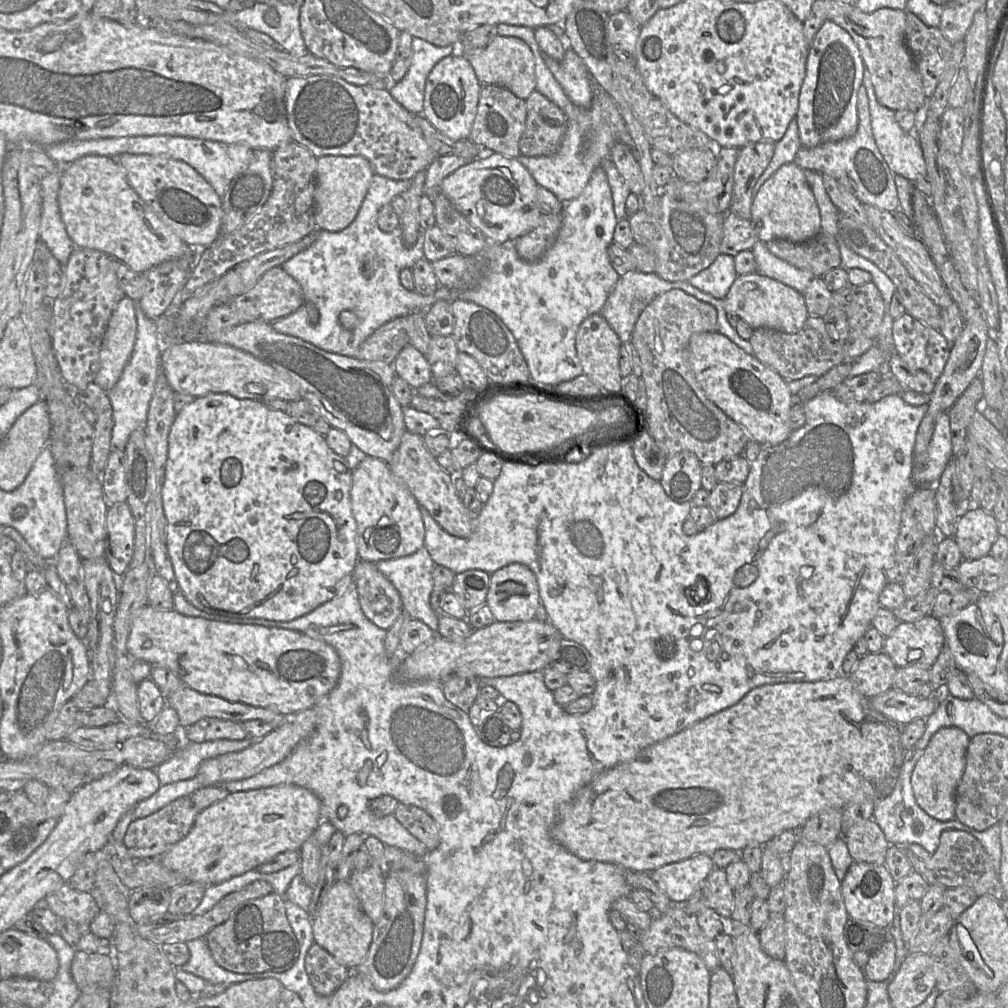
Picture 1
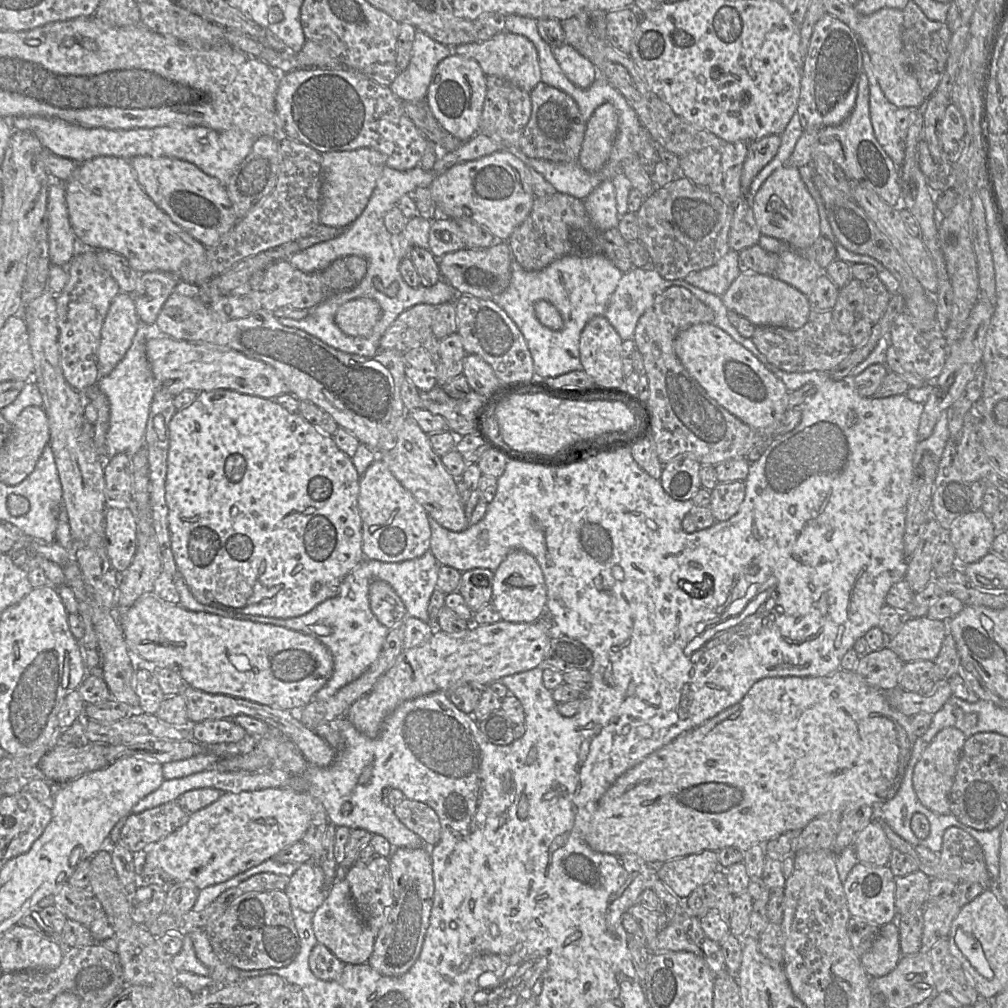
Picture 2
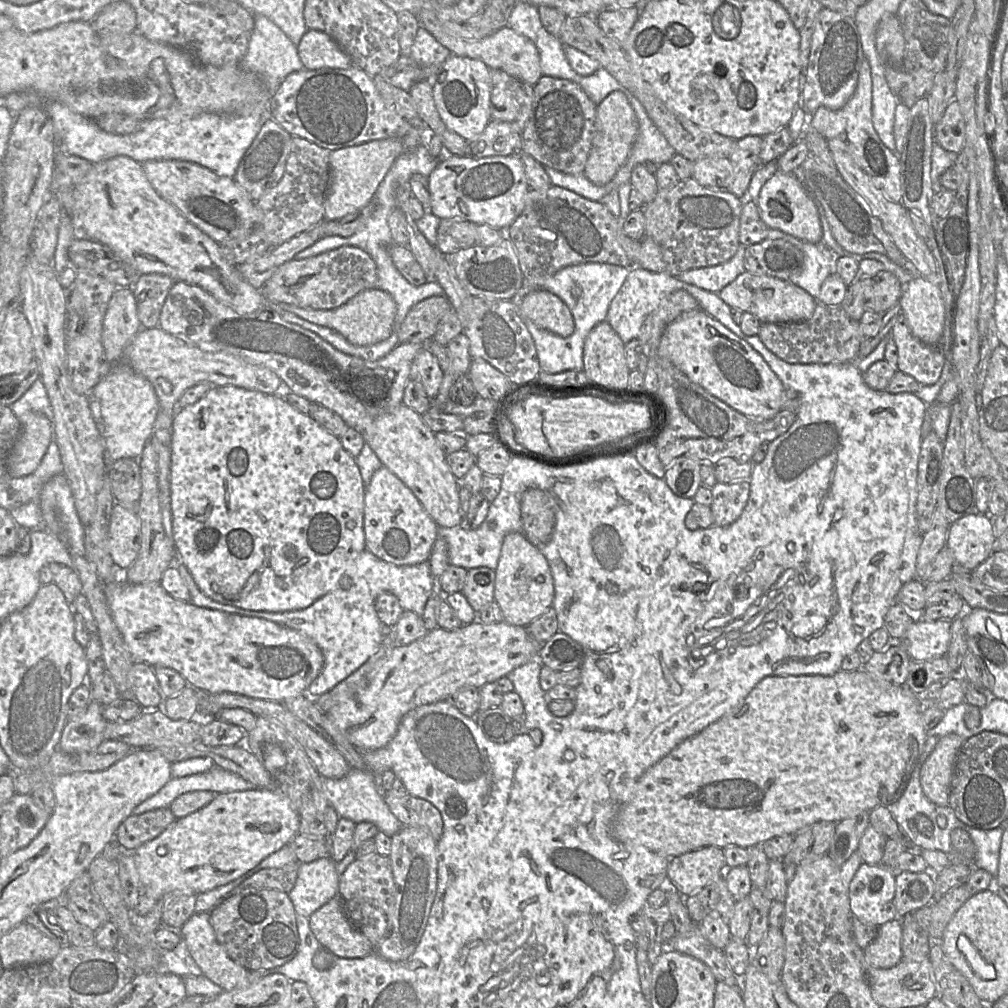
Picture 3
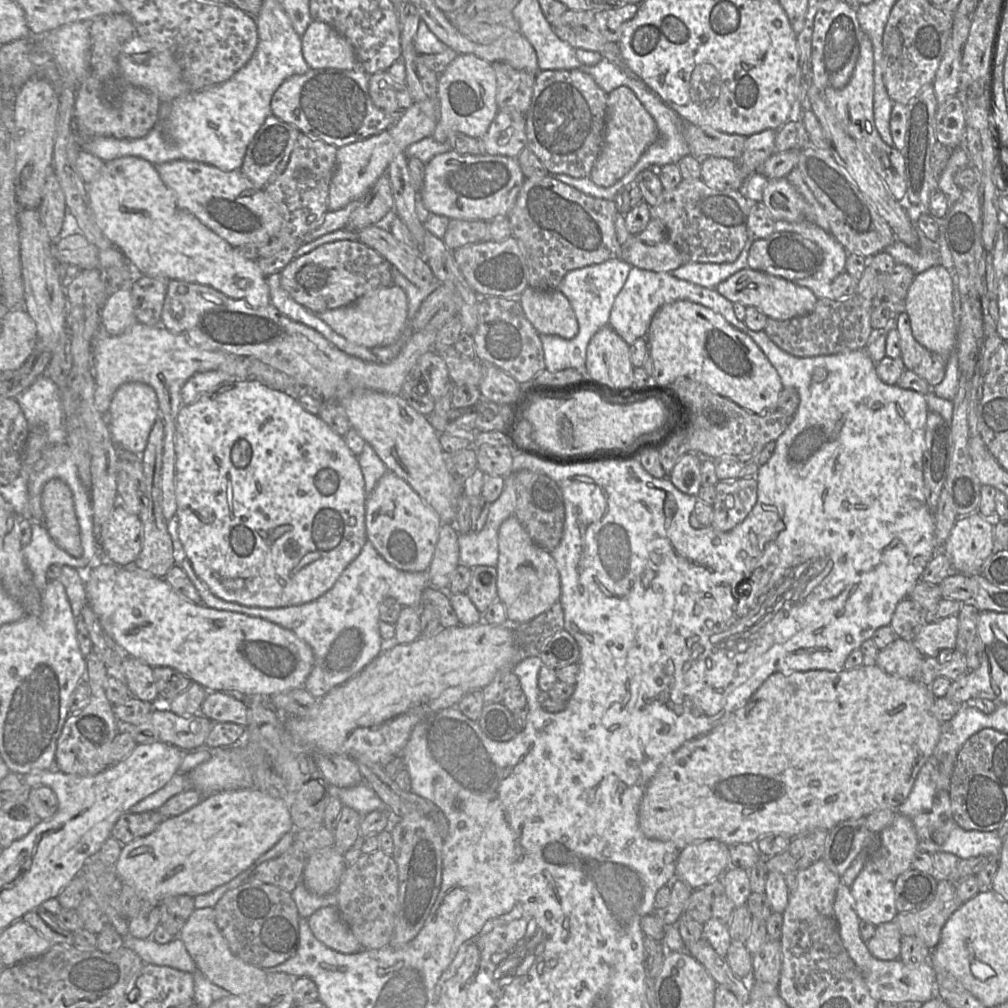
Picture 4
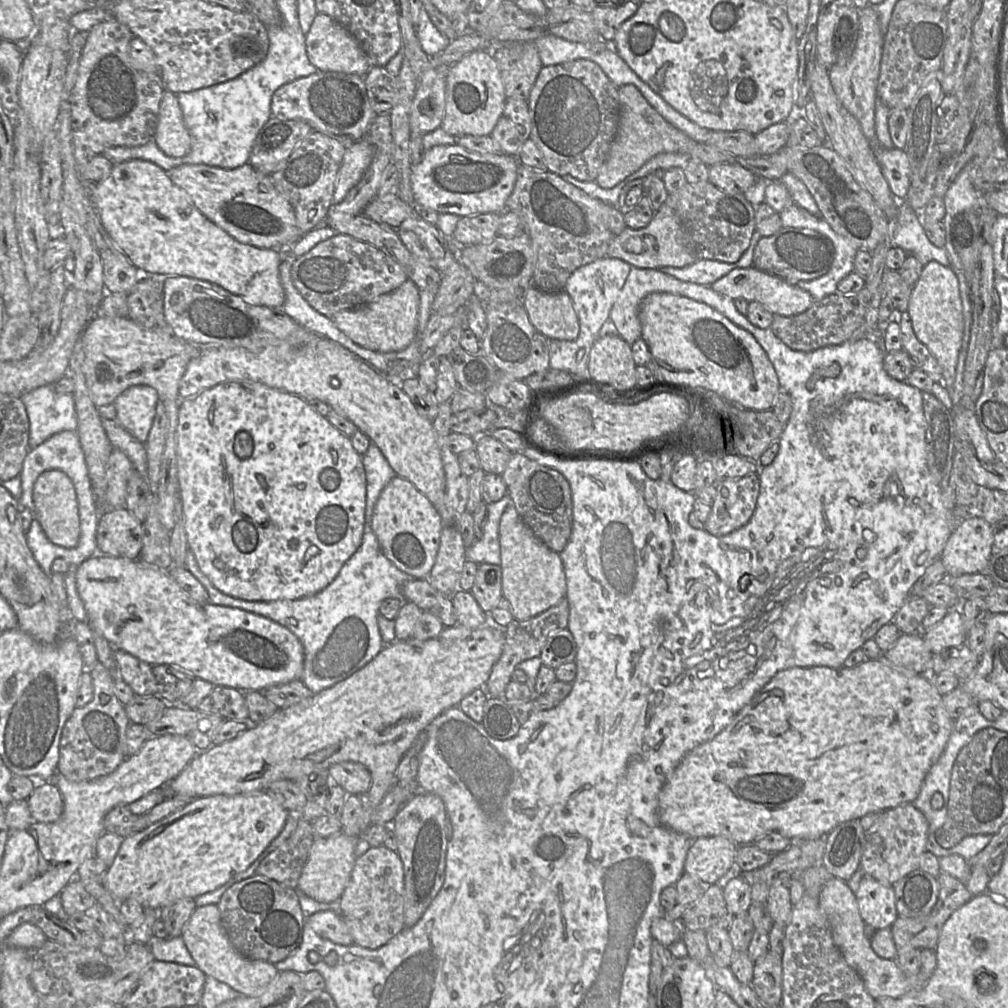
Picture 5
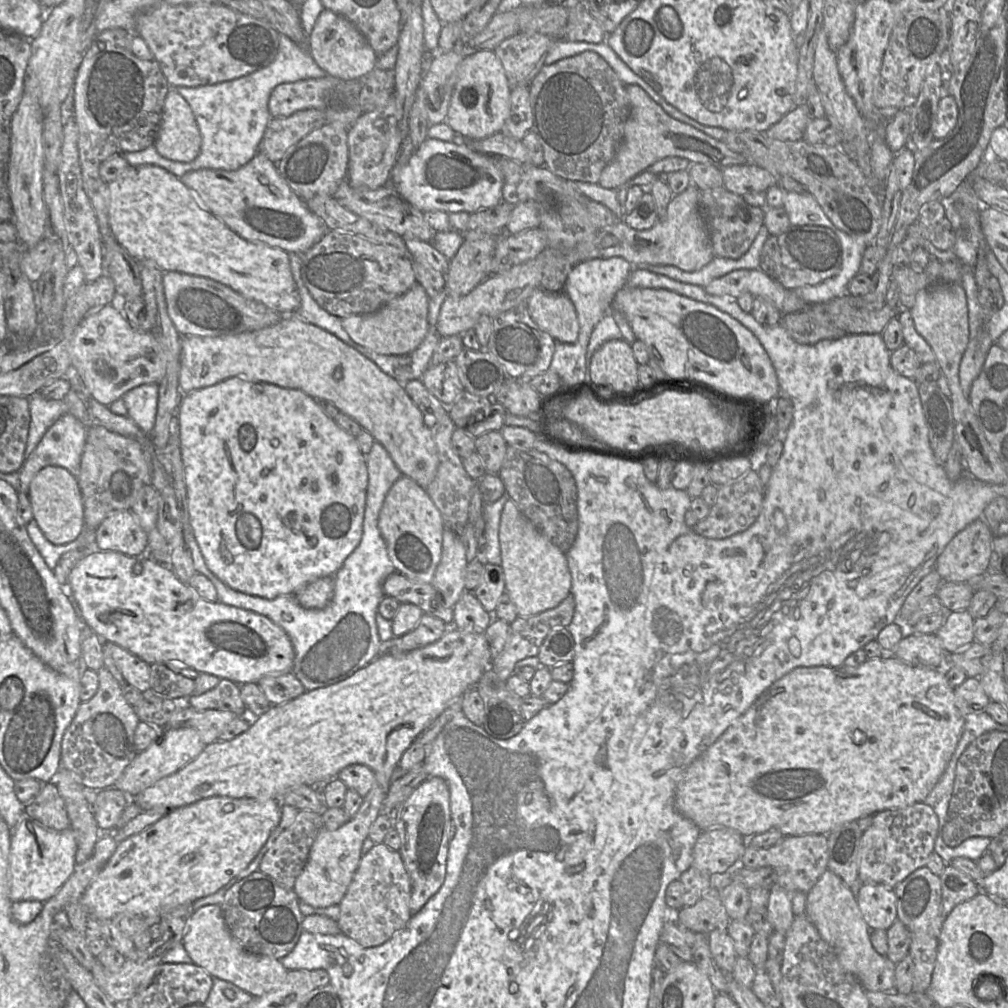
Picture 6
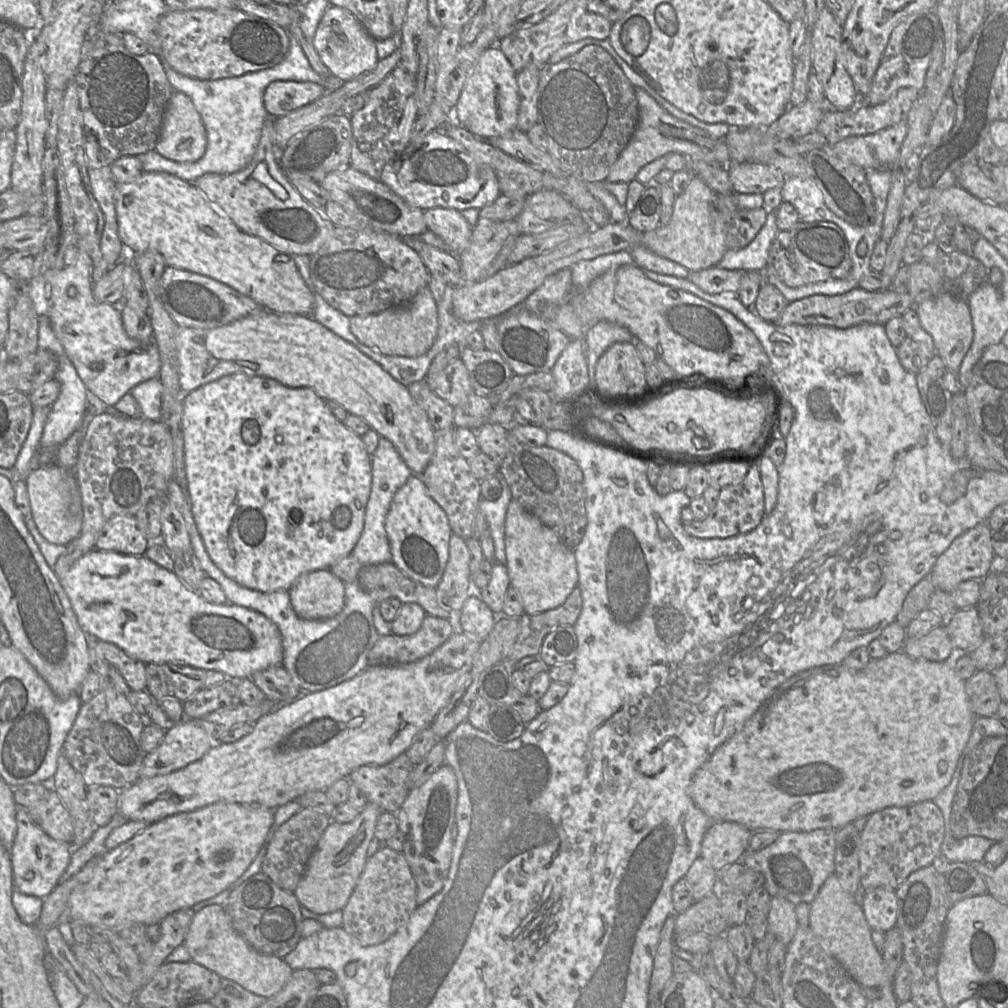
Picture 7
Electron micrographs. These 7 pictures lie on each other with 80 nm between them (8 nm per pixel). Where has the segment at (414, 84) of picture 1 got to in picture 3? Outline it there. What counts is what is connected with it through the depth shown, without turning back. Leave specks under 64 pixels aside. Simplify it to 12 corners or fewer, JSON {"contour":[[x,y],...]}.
{"contour":[[420,26],[411,67],[389,81],[410,91],[419,81],[434,84],[454,54]]}

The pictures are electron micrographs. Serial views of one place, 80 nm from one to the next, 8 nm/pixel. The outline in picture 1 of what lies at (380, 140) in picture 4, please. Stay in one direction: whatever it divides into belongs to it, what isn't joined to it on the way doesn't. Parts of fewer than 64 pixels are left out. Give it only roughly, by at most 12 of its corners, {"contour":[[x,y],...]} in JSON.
{"contour":[[360,155],[318,158],[317,229],[349,226],[374,174]]}

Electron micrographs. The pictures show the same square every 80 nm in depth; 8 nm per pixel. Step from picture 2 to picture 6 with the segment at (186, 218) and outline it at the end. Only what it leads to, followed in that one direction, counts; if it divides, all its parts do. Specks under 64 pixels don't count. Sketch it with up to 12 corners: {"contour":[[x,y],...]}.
{"contour":[[259,151],[180,179],[244,239],[303,254],[329,231]]}

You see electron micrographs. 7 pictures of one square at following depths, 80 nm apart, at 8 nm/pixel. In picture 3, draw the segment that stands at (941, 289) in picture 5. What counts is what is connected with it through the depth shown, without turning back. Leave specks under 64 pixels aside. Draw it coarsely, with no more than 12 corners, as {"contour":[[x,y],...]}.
{"contour":[[922,276],[899,301],[912,334],[937,346],[946,311],[940,288]]}

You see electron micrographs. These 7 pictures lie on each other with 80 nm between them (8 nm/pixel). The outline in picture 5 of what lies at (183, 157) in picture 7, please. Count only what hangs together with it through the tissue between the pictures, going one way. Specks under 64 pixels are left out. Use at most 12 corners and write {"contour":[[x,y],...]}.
{"contour":[[165,91],[154,140],[163,153],[192,148],[176,94]]}

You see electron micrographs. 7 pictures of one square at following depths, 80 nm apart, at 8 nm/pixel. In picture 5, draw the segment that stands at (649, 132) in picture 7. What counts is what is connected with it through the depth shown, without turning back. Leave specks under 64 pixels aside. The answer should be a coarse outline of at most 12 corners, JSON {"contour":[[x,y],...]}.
{"contour":[[632,84],[619,93],[616,136],[595,182],[611,189],[665,152],[734,164],[765,181],[768,156],[737,156],[667,122]]}

